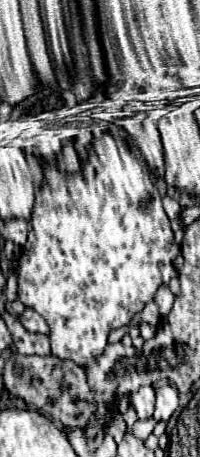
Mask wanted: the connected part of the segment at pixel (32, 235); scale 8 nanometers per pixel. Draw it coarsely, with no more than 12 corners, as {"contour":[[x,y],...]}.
{"contour":[[109,133],[45,165],[19,299],[51,353],[103,355],[171,279],[147,165]]}

